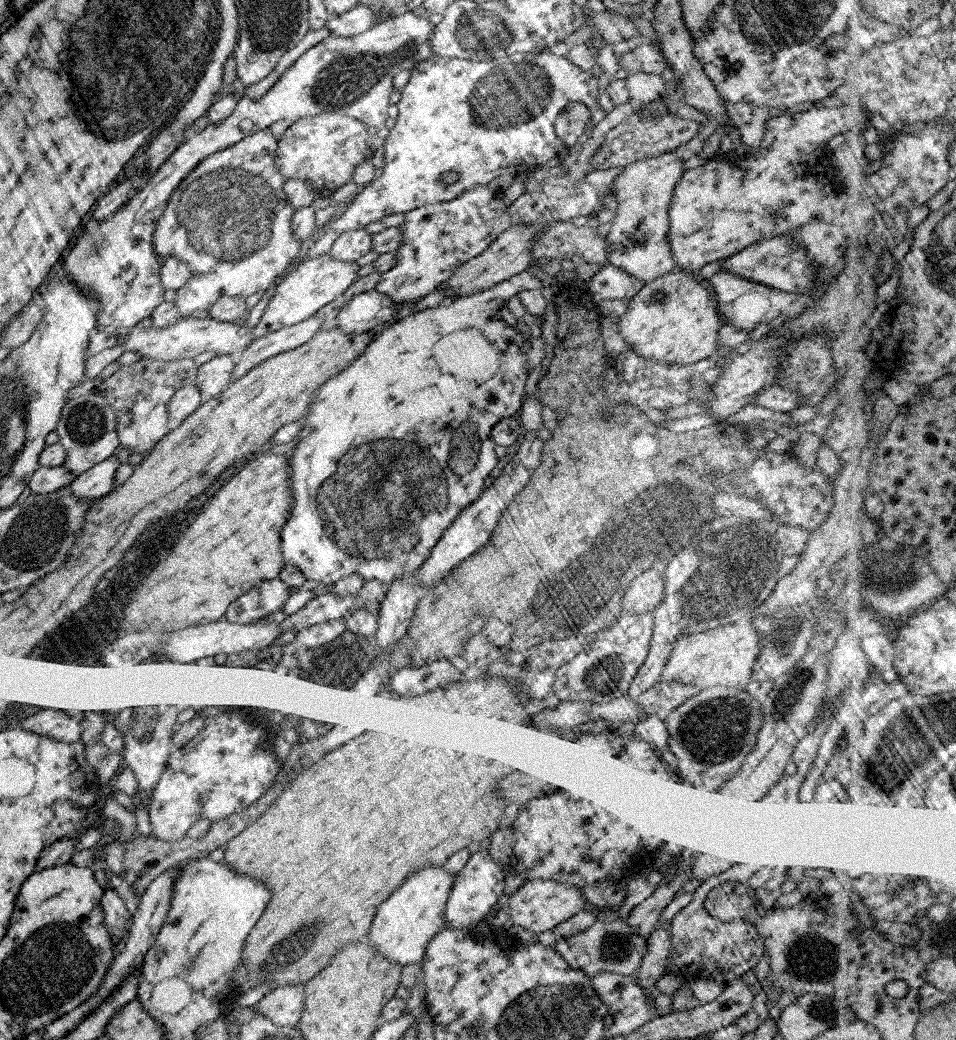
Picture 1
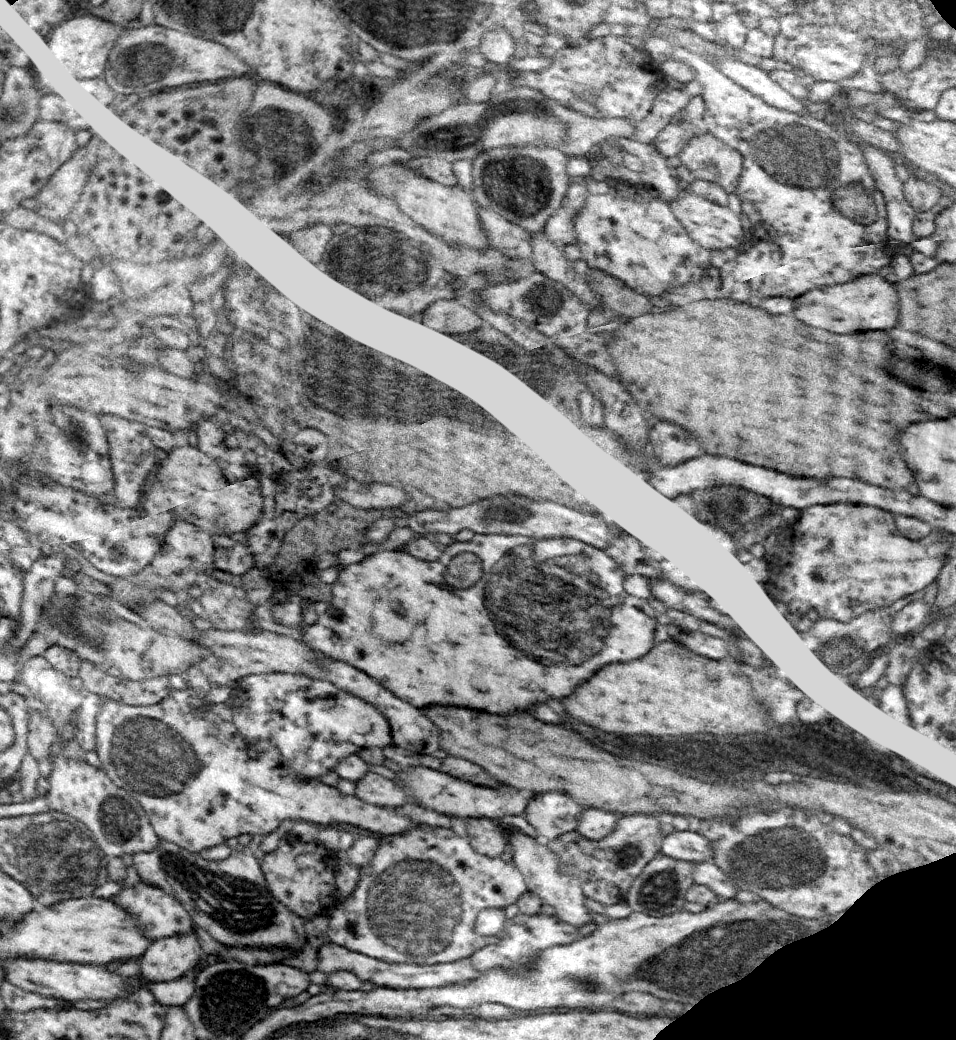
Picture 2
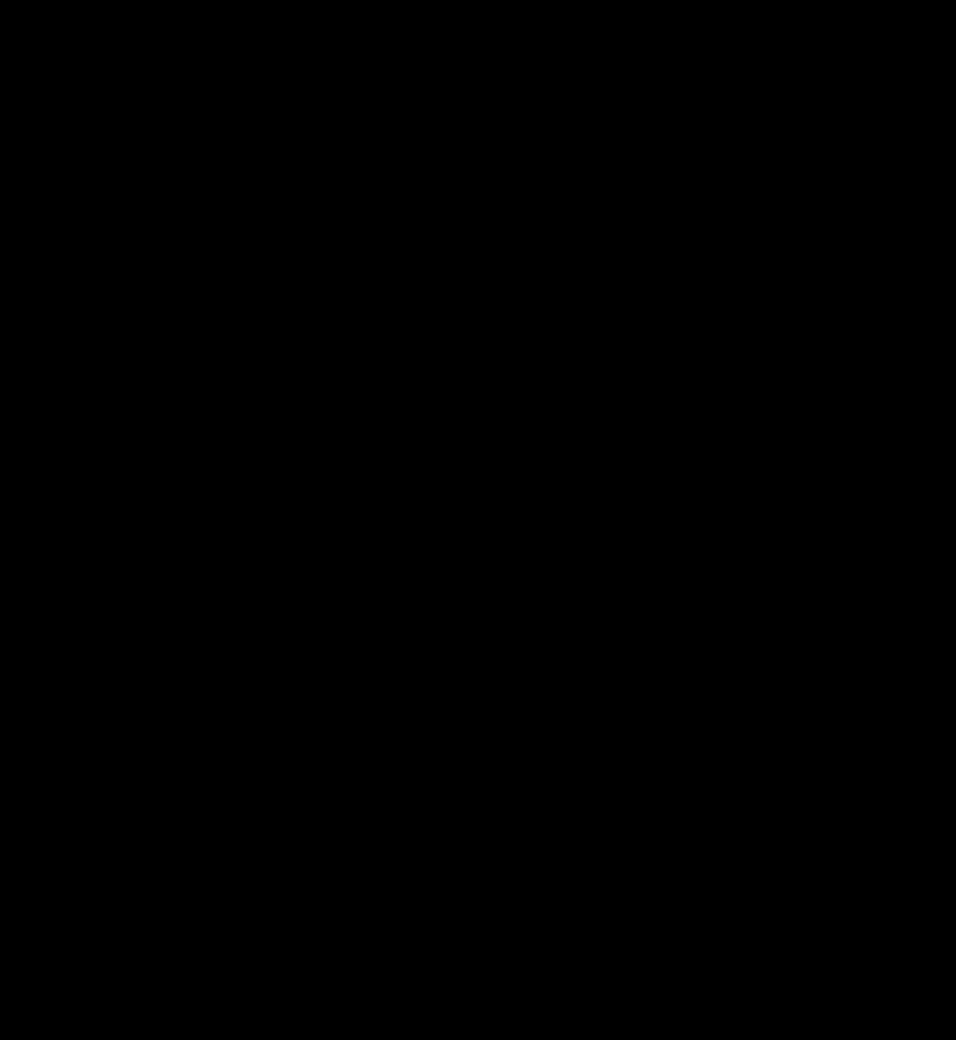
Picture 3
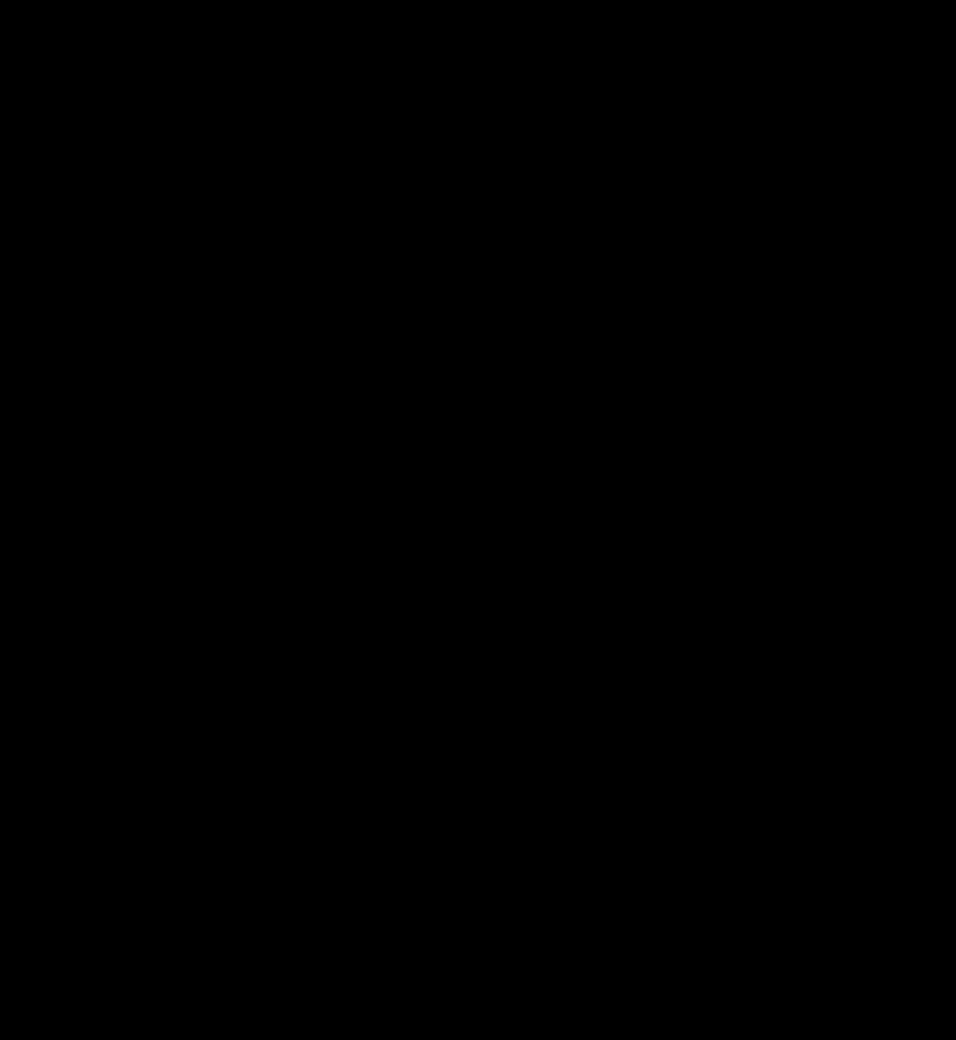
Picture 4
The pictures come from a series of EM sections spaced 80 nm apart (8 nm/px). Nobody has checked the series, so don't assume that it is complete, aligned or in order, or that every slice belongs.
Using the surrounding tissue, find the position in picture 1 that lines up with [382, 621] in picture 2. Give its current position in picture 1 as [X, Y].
[473, 350]

